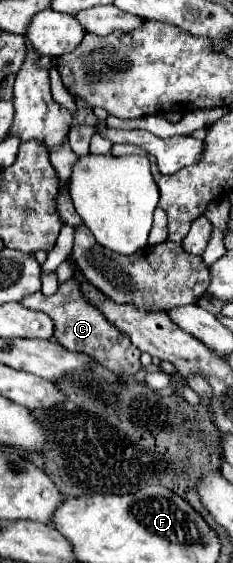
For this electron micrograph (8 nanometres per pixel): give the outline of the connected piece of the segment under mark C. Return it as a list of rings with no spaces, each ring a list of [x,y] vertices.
[[[68,280],[66,284],[62,284],[58,288],[58,292],[50,298],[46,298],[42,292],[36,292],[36,294],[30,294],[28,298],[20,300],[20,304],[24,304],[26,308],[40,310],[40,312],[48,314],[54,320],[54,326],[56,326],[56,340],[64,348],[68,348],[72,352],[90,354],[104,368],[108,368],[116,374],[134,376],[142,368],[140,350],[136,350],[136,346],[132,346],[130,338],[126,334],[122,334],[116,326],[112,326],[98,308],[94,308],[92,304],[88,304],[82,298],[80,290],[78,290],[78,284],[74,280]]]

